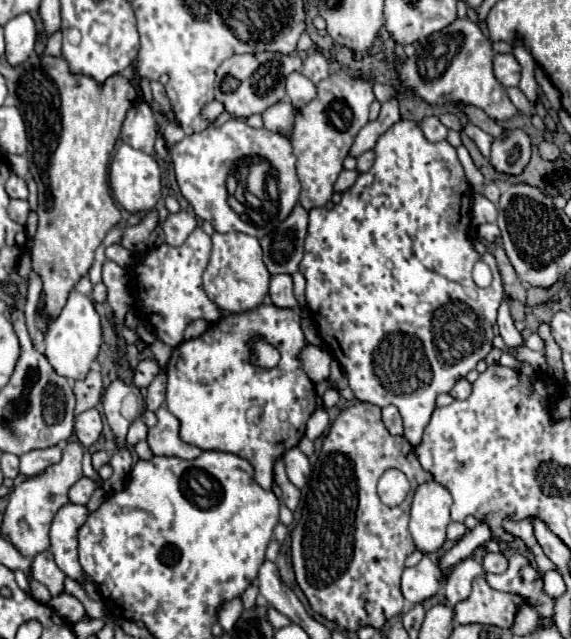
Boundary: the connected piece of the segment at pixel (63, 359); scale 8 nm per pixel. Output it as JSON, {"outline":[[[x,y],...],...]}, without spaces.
{"outline":[[[73,289],[69,299],[67,299],[67,305],[61,311],[61,315],[55,321],[51,321],[47,317],[41,317],[41,313],[39,313],[37,325],[43,331],[45,357],[49,359],[53,369],[59,375],[73,379],[73,381],[87,377],[89,365],[95,361],[99,347],[101,347],[101,323],[99,323],[99,315],[95,311],[93,301]]]}

